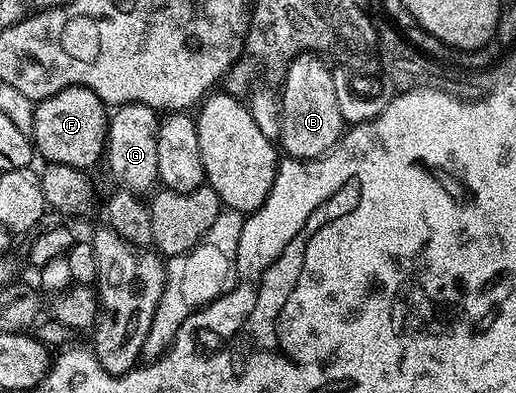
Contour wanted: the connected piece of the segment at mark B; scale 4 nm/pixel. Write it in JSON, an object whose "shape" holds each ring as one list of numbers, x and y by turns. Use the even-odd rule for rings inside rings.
{"shape":[[304,51,283,68,284,88,278,91,281,103,278,147,287,158,317,159,328,152,346,130,346,120,338,109,338,93,334,93,333,68,327,65,319,54]]}

